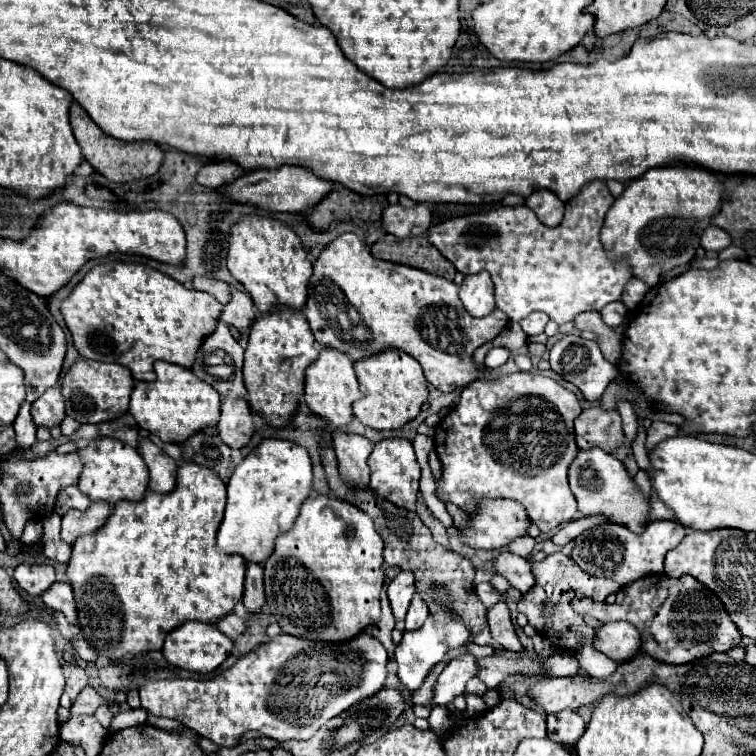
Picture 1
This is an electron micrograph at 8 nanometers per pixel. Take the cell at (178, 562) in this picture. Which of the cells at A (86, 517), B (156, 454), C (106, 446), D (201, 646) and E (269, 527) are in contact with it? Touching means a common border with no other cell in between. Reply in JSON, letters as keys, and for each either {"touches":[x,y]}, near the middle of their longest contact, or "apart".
{"A":{"touches":[95,531]},"B":{"touches":[174,486]},"C":{"touches":[130,500]},"D":{"touches":[181,625]},"E":{"touches":[219,527]}}

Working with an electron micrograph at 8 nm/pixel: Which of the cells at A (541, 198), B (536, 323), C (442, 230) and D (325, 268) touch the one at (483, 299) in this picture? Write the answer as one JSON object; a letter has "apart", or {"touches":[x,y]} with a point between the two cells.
{"A":"apart","B":"apart","C":{"touches":[490,279]},"D":{"touches":[468,311]}}

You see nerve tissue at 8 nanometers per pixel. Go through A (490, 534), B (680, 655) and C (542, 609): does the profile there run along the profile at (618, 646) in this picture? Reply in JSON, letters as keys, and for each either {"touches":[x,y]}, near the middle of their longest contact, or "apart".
{"A":"apart","B":{"touches":[632,625]},"C":{"touches":[594,638]}}

